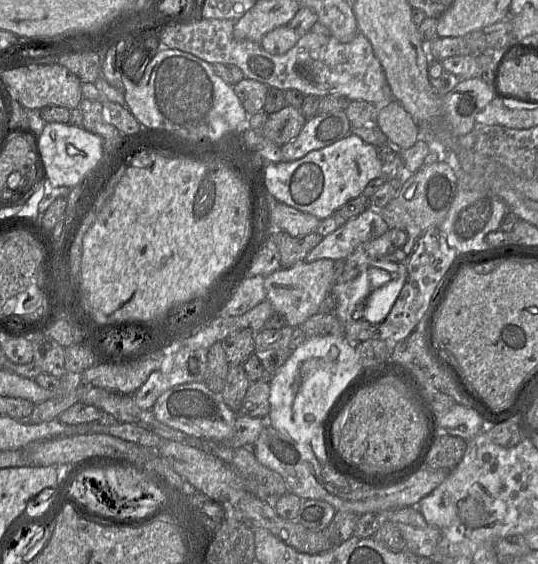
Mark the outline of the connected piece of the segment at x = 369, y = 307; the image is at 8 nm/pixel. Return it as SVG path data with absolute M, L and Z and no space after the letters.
M391 276L384 285L372 290L365 301L363 318L370 324L383 322L390 313L403 282L403 278Z

